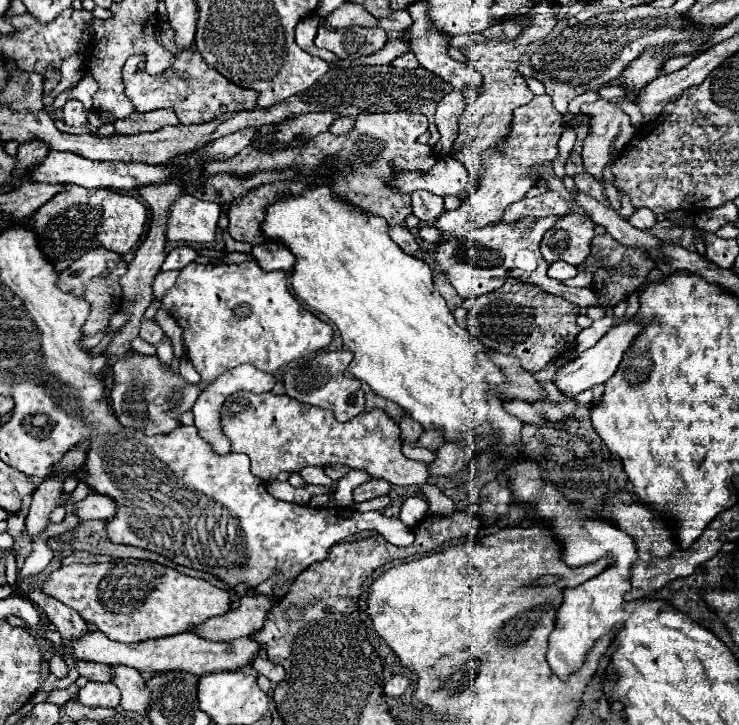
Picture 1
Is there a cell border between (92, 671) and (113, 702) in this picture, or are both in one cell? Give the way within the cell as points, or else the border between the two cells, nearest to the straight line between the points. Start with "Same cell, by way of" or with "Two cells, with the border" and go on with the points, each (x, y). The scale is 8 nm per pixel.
Two cells, with the border (89, 681), (101, 683), (113, 682)

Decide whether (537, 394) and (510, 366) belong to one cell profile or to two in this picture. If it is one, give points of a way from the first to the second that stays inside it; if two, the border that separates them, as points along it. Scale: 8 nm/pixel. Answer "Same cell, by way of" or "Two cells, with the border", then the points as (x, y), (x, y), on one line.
Same cell, by way of (523, 381)

